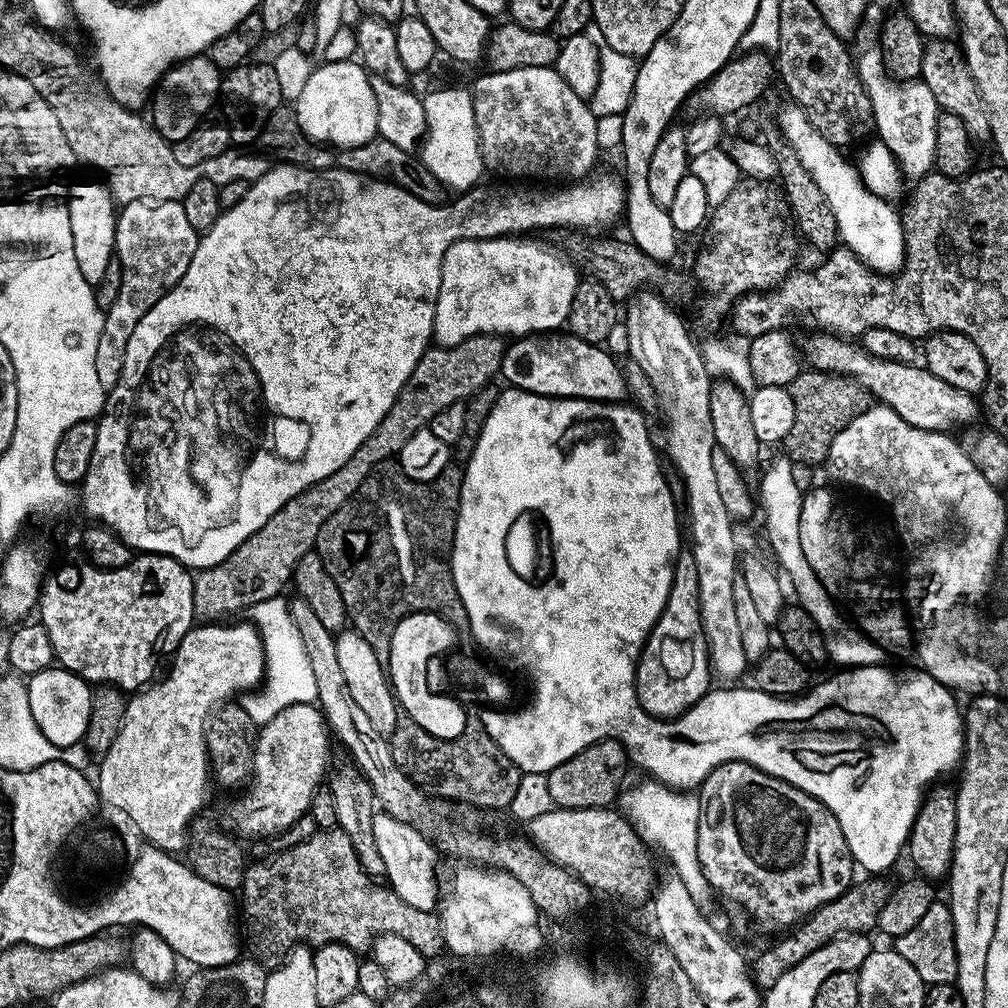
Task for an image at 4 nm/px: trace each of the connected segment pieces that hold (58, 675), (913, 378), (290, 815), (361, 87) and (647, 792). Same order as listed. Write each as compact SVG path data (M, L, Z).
M53 666L27 677L26 683L30 714L34 714L38 730L42 730L42 734L46 734L46 738L60 749L79 745L84 739L86 726L90 721L93 689L88 681L62 667Z
M816 334L808 340L806 360L818 372L835 372L856 380L868 395L884 404L902 422L927 432L951 433L952 428L967 429L977 423L976 415L981 415L982 408L977 397L966 390L958 390L958 386L950 386L950 382L942 382L942 378L930 374L930 370L919 363L899 364L872 356L863 346L849 342L835 334Z
M316 704L286 706L282 714L262 725L254 740L252 774L245 792L228 804L231 831L241 837L272 838L294 826L309 811L311 799L325 779L331 743L328 721Z
M354 60L317 65L294 101L294 111L299 128L313 143L331 141L337 149L353 148L375 139L378 134L378 104L371 77L367 69Z
M659 782L647 783L623 793L622 801L624 800L625 808L623 811L645 841L653 845L656 843L668 855L668 860L672 863L671 871L685 883L694 902L704 906L708 899L713 899L714 893L702 870L702 862L698 862L700 801L691 791L667 788L665 784Z

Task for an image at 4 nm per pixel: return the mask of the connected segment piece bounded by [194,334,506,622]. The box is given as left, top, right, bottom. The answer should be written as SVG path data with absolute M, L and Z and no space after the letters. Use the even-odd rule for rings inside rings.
M481 334L467 336L453 348L429 347L422 354L418 366L406 378L406 386L398 390L394 406L378 422L378 426L354 450L351 458L334 474L314 482L302 490L282 510L278 510L242 546L235 548L226 559L212 568L201 568L194 576L194 606L196 616L212 622L217 618L232 618L235 612L250 610L258 602L269 600L289 587L292 572L298 566L298 558L313 551L316 539L330 514L334 514L362 486L362 482L377 466L391 458L399 457L402 446L420 428L427 428L434 414L446 410L446 406L467 401L468 397L493 383L500 376L500 367L506 344L499 336Z

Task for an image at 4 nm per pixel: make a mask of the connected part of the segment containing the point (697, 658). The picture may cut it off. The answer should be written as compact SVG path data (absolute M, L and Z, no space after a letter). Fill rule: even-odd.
M684 550L677 555L672 570L672 585L666 606L640 650L640 661L636 664L636 693L640 705L651 716L680 716L710 691L708 676L708 647L704 641L698 606L698 570L694 570L691 551Z

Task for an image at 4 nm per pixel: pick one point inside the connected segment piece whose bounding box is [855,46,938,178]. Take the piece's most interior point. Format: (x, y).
(904, 112)

